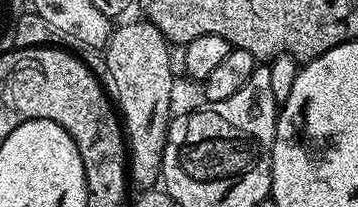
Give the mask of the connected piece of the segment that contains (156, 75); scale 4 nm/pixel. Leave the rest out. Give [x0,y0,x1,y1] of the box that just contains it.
[103,19,175,191]

